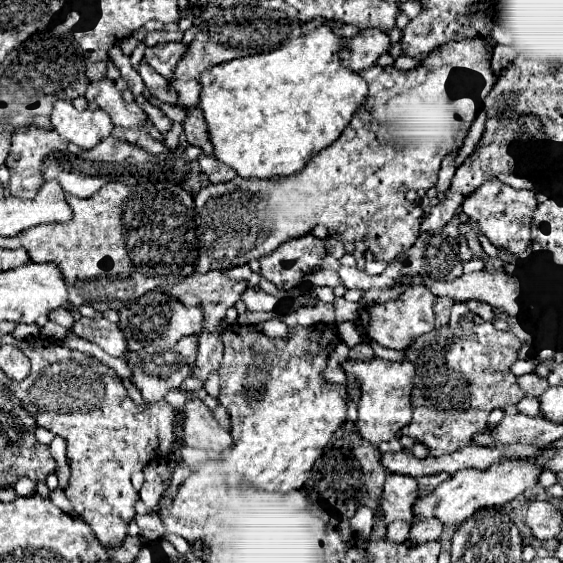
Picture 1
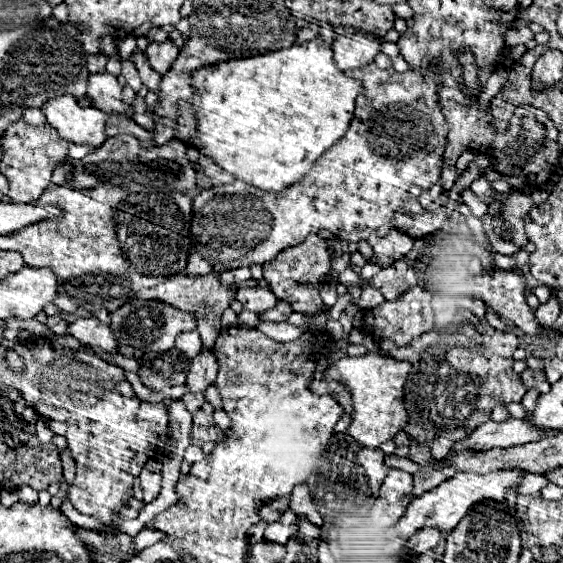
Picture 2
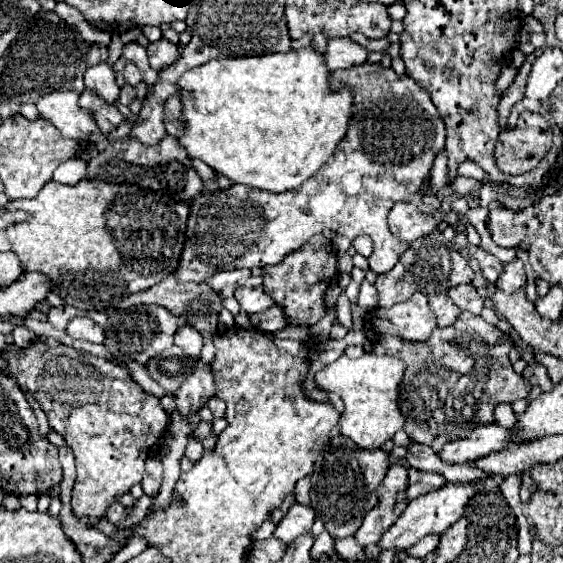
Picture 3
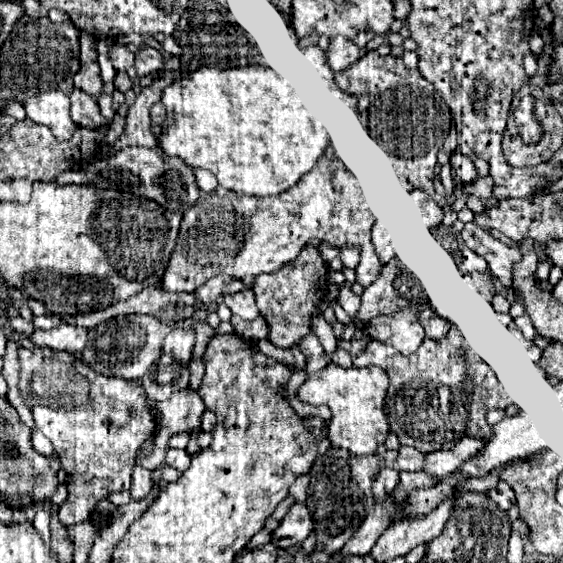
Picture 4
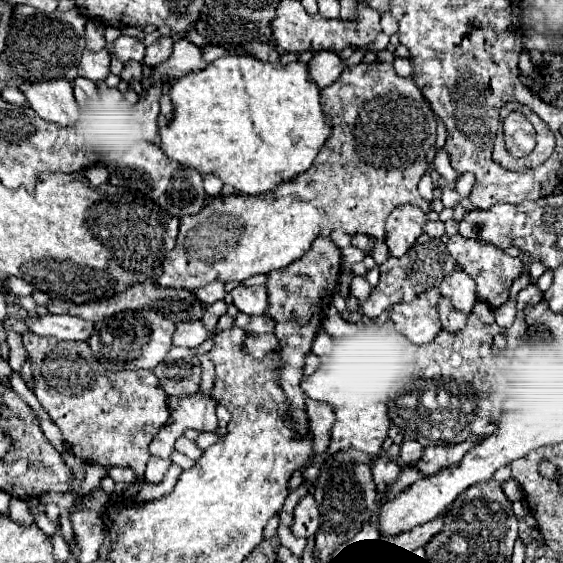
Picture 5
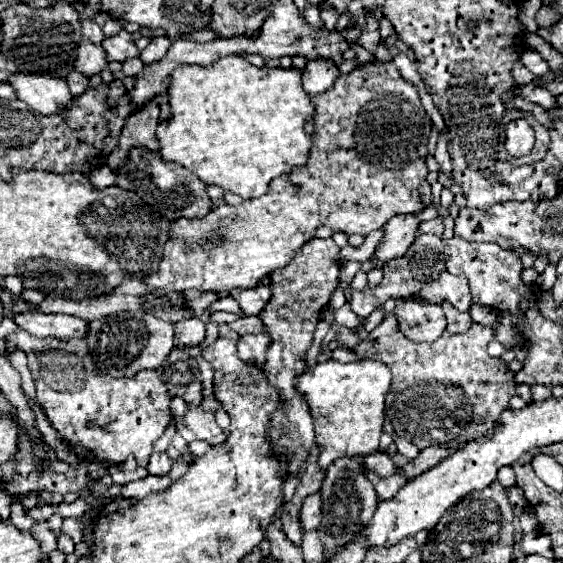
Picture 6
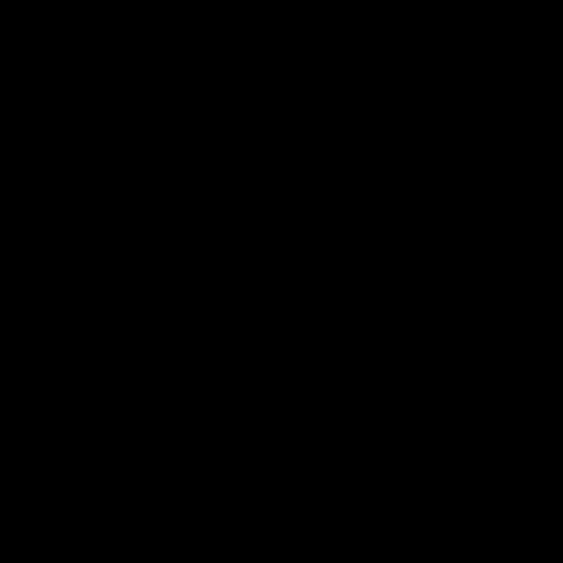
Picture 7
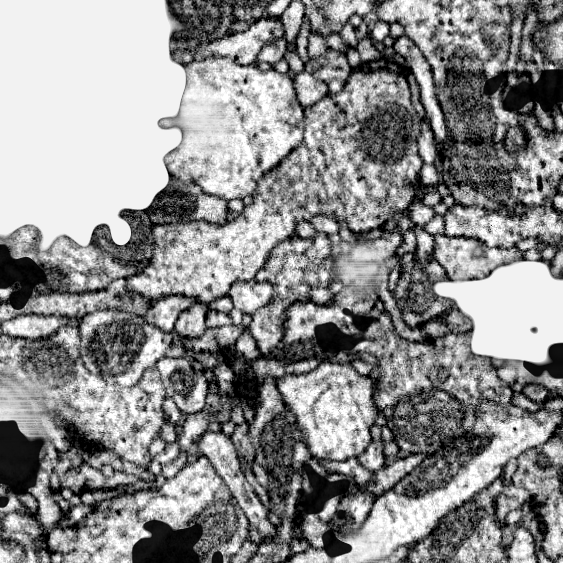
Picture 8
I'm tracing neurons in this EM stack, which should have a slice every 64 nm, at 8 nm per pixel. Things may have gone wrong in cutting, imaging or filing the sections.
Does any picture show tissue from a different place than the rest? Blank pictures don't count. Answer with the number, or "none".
none

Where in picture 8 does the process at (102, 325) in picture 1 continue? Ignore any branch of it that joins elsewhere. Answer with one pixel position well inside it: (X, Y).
(21, 327)

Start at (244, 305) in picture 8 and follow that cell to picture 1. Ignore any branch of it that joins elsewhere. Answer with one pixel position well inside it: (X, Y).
(255, 299)

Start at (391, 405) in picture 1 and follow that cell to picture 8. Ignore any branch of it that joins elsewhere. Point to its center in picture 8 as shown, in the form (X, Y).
(334, 406)

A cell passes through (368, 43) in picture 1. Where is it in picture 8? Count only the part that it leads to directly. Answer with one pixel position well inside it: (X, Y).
(309, 91)

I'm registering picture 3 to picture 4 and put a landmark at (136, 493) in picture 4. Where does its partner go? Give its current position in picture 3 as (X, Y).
(149, 482)

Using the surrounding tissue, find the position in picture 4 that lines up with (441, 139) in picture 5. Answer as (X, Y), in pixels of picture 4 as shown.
(452, 130)

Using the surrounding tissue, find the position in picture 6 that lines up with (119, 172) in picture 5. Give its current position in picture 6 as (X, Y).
(119, 172)

